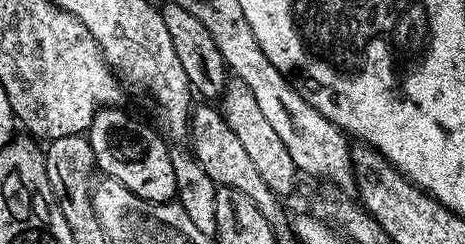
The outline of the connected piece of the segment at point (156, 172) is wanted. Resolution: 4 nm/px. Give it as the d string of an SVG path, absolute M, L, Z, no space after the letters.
M115 104L97 110L86 131L99 173L118 180L123 186L130 188L134 196L147 202L173 201L176 196L176 173L172 163L172 150L164 143L165 135L151 130L146 123L139 122L134 115L119 108Z

